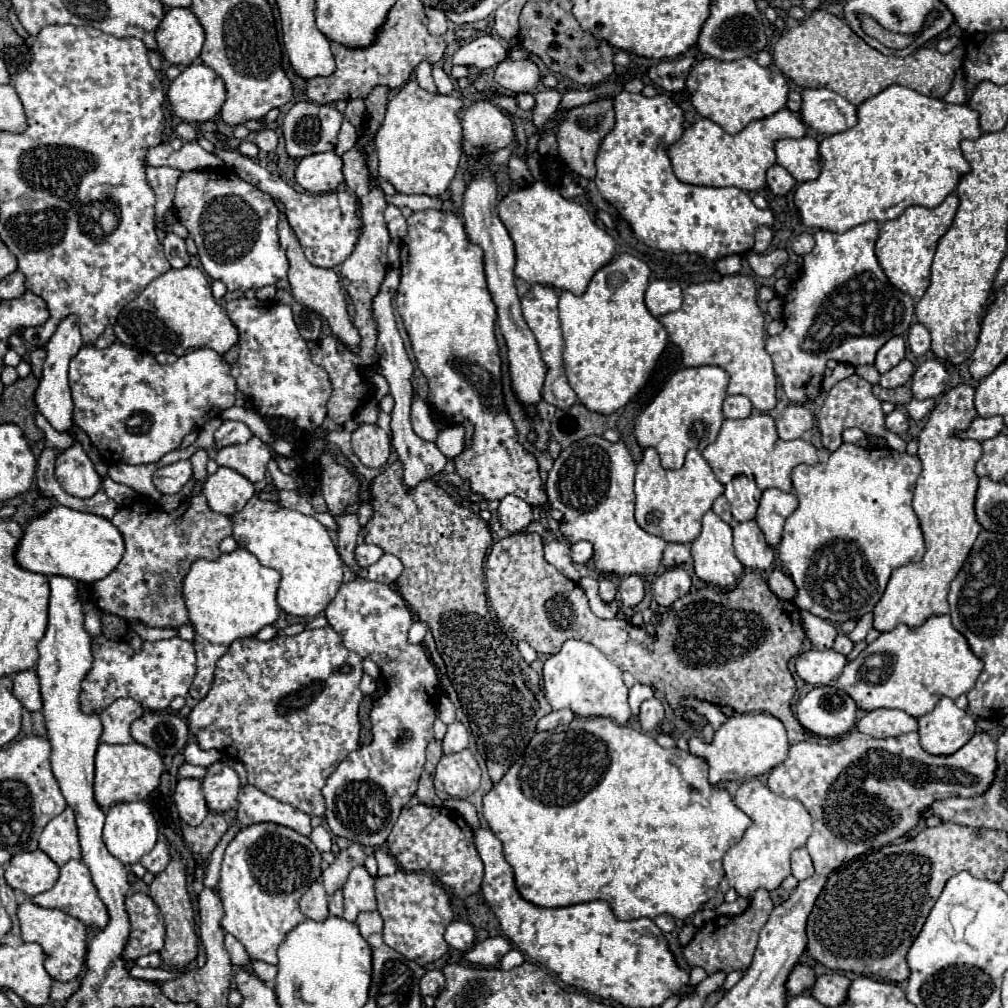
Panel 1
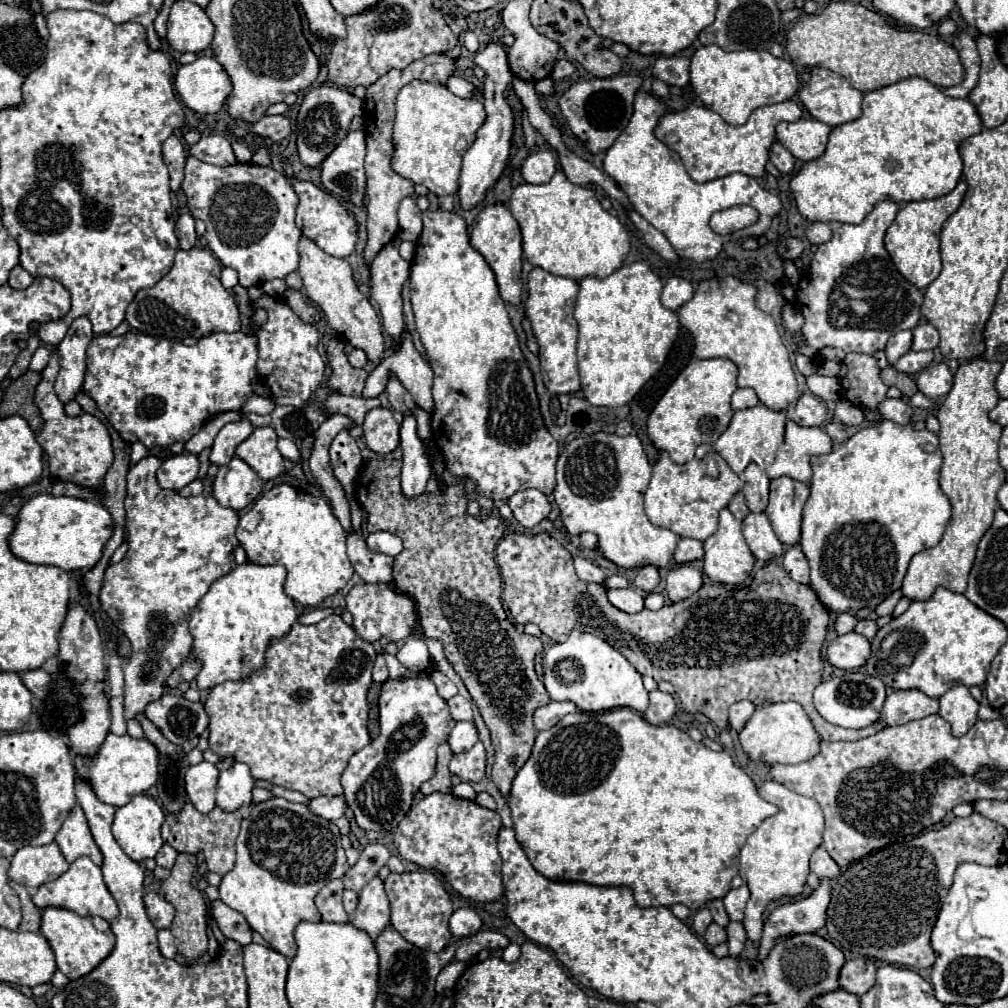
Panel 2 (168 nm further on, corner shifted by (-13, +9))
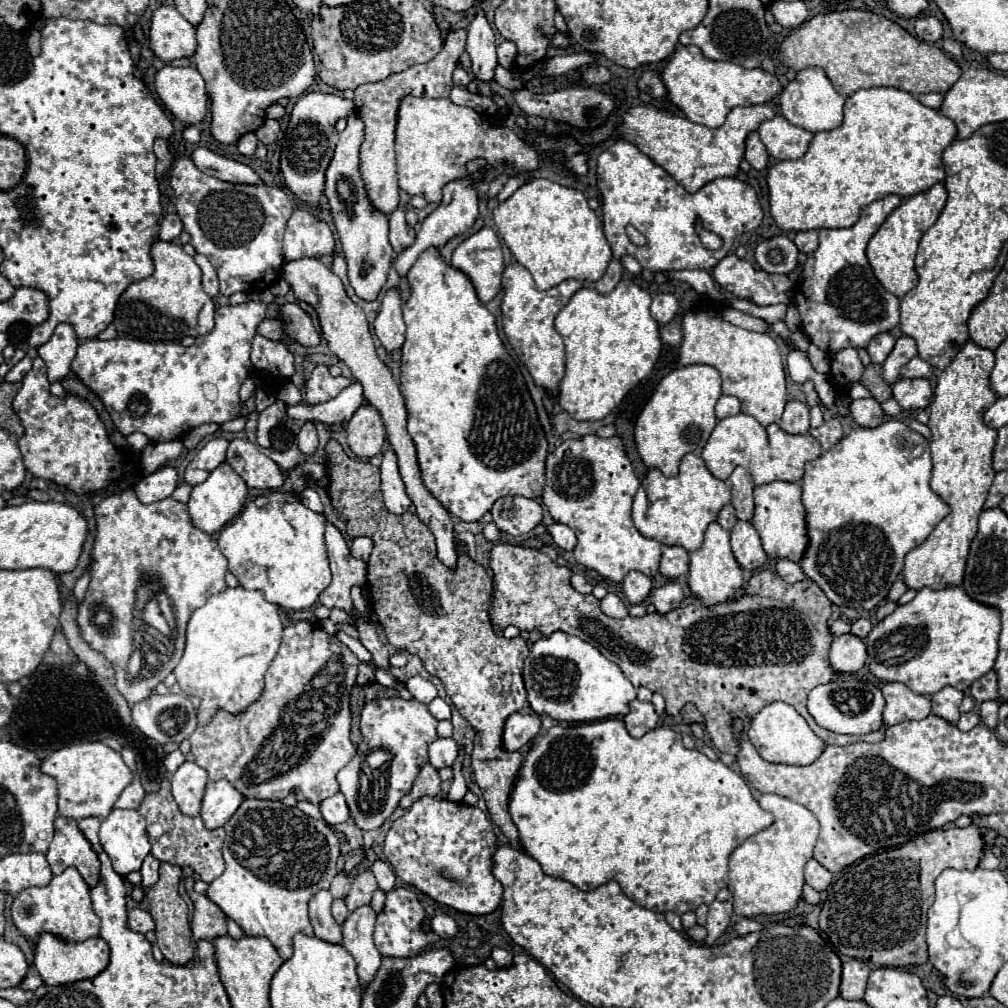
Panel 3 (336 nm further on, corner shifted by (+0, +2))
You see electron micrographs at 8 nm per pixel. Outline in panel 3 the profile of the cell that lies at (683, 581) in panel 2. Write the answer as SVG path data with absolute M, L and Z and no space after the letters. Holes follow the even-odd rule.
M669 580L667 584L663 584L661 588L657 588L651 596L653 600L653 606L657 608L659 614L665 614L665 612L671 612L675 610L681 602L683 602L685 594L683 594L683 588L679 582L675 580Z

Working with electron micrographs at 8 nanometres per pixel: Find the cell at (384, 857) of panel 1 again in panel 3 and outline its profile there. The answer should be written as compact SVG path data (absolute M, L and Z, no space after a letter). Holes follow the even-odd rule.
M375 860L375 862L371 864L371 872L375 874L377 884L379 884L379 888L381 888L383 892L391 892L391 890L395 888L395 874L393 874L393 868L391 868L387 862Z

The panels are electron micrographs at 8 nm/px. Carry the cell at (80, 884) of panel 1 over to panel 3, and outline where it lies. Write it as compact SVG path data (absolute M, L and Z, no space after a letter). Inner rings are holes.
M67 868L59 876L53 876L53 880L47 886L27 888L27 890L19 892L19 896L13 900L13 906L11 906L13 924L31 942L35 942L35 938L43 930L59 934L61 938L65 938L69 942L81 942L91 936L99 936L101 920L91 906L89 892L91 892L91 888L83 880L83 876L75 868Z

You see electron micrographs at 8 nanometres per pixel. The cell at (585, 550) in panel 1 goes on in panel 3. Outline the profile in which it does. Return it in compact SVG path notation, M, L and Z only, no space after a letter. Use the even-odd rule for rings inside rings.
M551 524L547 528L547 532L551 534L553 542L563 548L563 550L573 550L577 546L577 536L575 532L569 528L569 526L563 526L563 524Z

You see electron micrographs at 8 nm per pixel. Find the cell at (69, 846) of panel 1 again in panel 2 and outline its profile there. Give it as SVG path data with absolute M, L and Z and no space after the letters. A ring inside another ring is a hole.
M76 805L66 817L62 829L56 835L56 843L60 845L60 851L68 863L78 859L80 855L88 855L96 865L102 865L104 861L98 845L92 839L92 833L88 829L84 811L80 805Z

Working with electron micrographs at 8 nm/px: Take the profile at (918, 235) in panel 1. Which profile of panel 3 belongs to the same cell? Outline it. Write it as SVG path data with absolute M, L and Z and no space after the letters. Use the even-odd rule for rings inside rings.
M935 184L923 194L905 198L903 204L899 204L887 220L881 224L881 228L875 232L875 236L867 244L867 258L871 262L871 268L877 276L877 280L883 284L885 290L895 294L897 298L903 298L909 290L913 290L919 282L917 270L915 270L915 254L921 236L937 222L939 214L943 212L947 204L947 190L943 184Z

